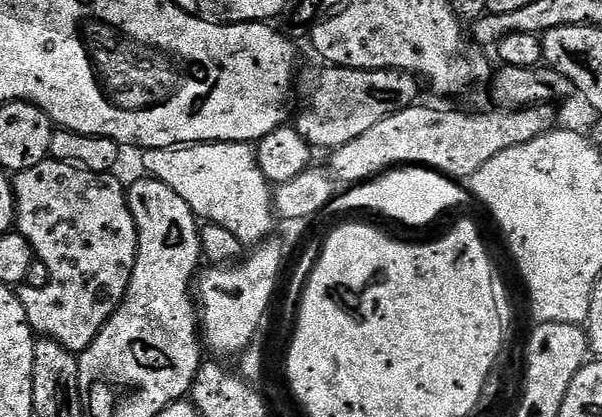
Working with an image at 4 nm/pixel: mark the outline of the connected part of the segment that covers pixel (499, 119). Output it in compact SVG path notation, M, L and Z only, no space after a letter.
M425 103L411 105L396 115L388 115L388 119L380 119L360 139L333 150L328 169L335 182L347 181L350 187L395 167L425 167L451 179L469 179L488 159L496 159L500 151L554 132L559 124L556 110L554 105L527 105L513 111L494 111L498 113L461 113L458 109L433 109Z

